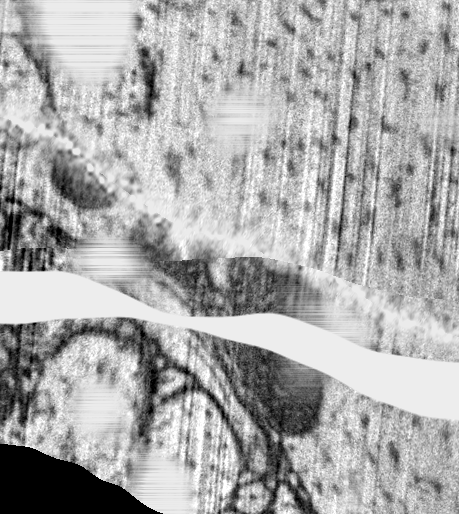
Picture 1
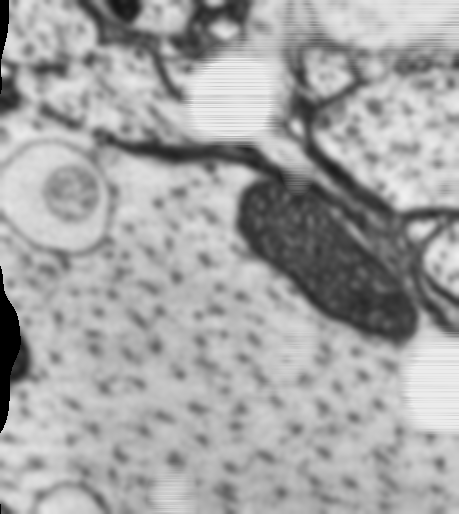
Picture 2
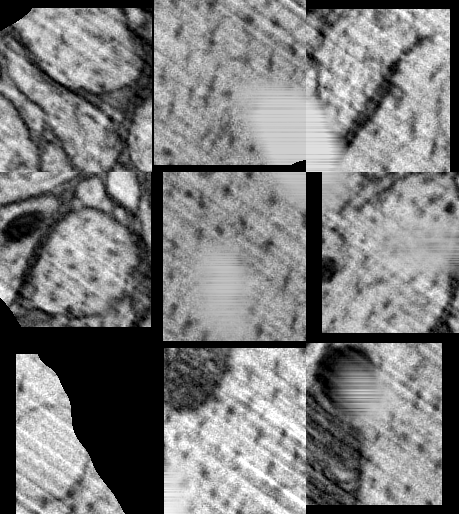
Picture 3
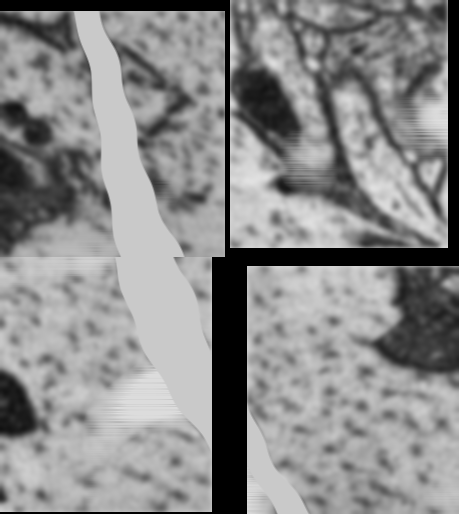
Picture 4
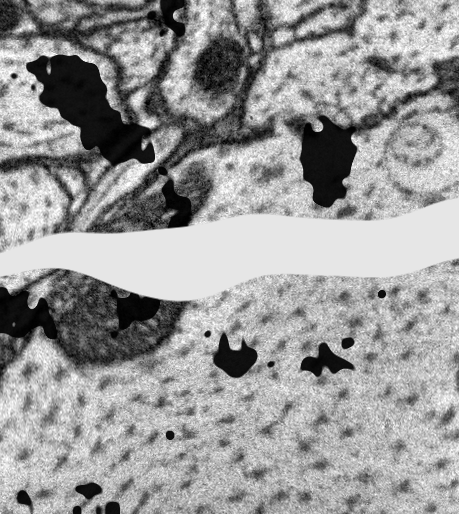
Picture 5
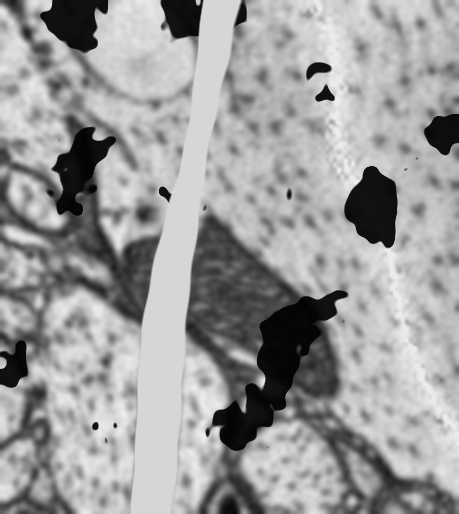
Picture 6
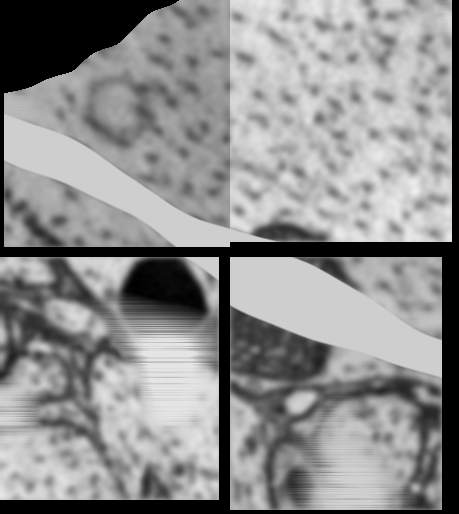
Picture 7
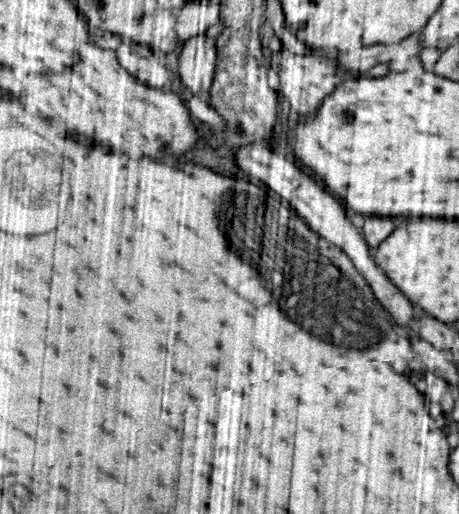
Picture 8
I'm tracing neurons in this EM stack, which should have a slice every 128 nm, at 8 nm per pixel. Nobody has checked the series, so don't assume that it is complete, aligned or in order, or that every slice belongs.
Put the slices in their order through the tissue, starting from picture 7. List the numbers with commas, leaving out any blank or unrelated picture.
7, 3, 6, 2, 8, 5, 1, 4

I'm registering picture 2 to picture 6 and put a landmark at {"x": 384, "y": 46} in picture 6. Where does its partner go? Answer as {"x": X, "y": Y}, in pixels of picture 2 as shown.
{"x": 76, "y": 400}

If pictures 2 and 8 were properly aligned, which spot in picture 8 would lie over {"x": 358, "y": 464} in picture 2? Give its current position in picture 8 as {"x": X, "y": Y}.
{"x": 267, "y": 477}

